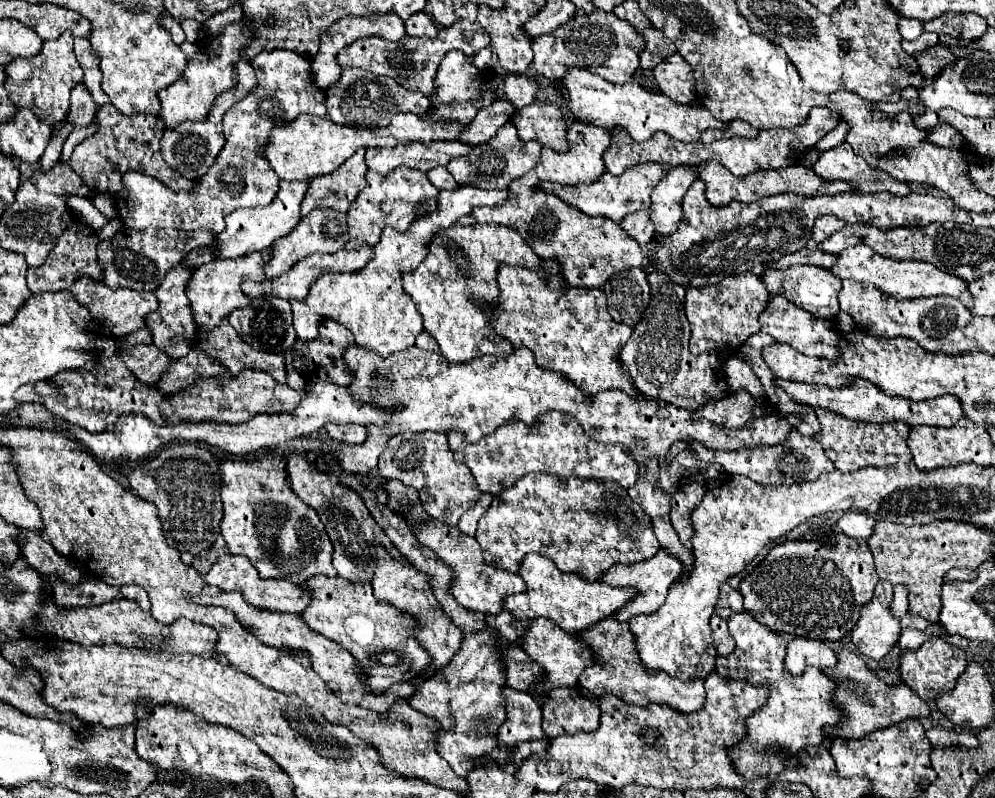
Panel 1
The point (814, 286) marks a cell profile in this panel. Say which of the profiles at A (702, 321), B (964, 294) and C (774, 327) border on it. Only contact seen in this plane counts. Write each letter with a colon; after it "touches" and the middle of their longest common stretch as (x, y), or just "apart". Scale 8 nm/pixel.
A: touches (765, 285)
B: touches (836, 275)
C: touches (801, 308)

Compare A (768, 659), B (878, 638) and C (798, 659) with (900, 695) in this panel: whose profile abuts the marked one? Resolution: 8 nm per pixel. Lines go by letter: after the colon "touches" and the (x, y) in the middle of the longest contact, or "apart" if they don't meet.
A: touches (835, 703)
B: touches (858, 653)
C: touches (835, 664)

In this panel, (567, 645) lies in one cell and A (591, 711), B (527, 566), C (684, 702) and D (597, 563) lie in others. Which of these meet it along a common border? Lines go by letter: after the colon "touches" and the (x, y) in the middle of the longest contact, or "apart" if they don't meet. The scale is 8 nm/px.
A: touches (558, 688)
B: touches (554, 622)
C: touches (593, 651)
D: apart

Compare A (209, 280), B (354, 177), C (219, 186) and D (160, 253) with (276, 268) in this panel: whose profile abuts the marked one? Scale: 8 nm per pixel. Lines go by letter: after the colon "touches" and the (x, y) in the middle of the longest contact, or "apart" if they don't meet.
A: touches (267, 262)
B: touches (324, 207)
C: apart
D: apart

